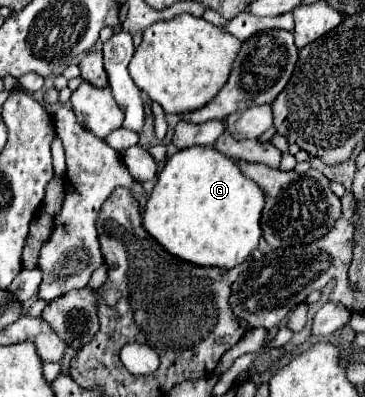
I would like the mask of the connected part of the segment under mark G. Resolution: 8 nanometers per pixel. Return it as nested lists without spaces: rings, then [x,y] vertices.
[[[188,147],[168,159],[158,173],[158,181],[146,199],[142,227],[174,257],[202,267],[232,269],[248,259],[262,237],[260,213],[264,205],[262,189],[240,173],[240,167],[212,147]]]

